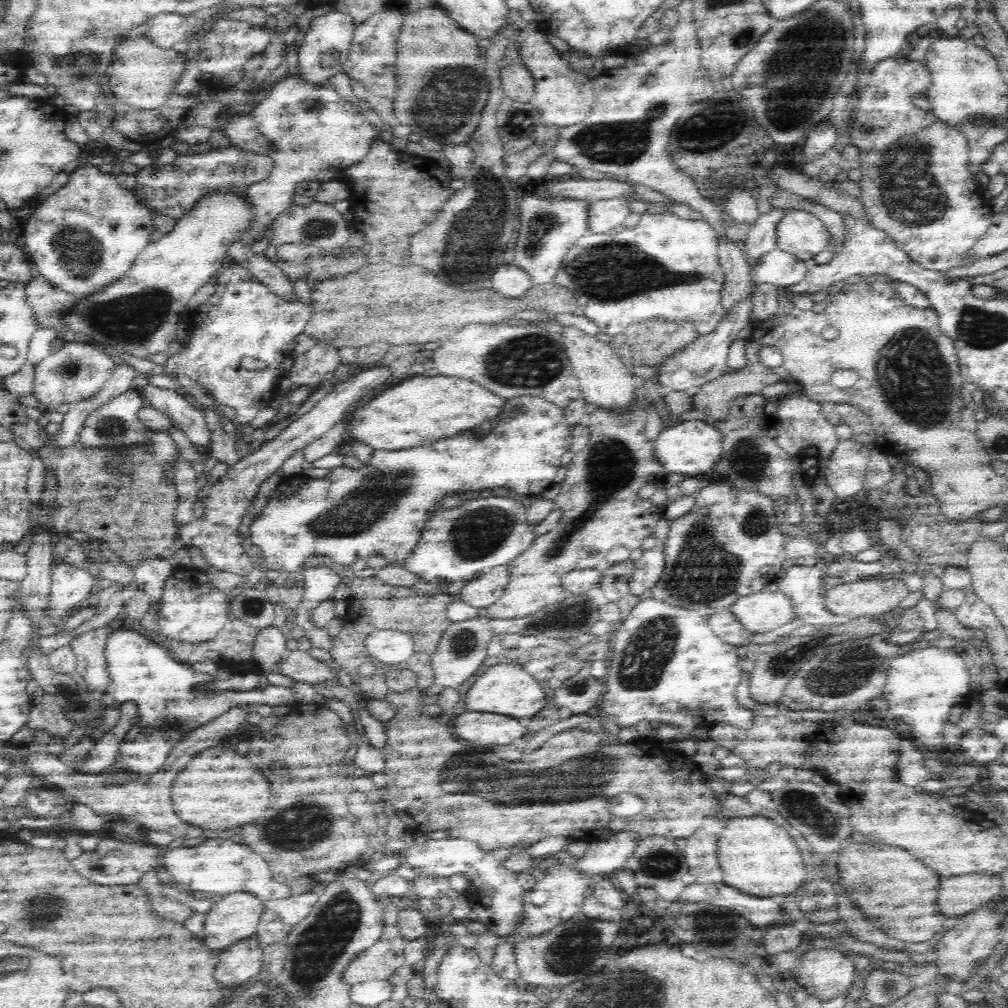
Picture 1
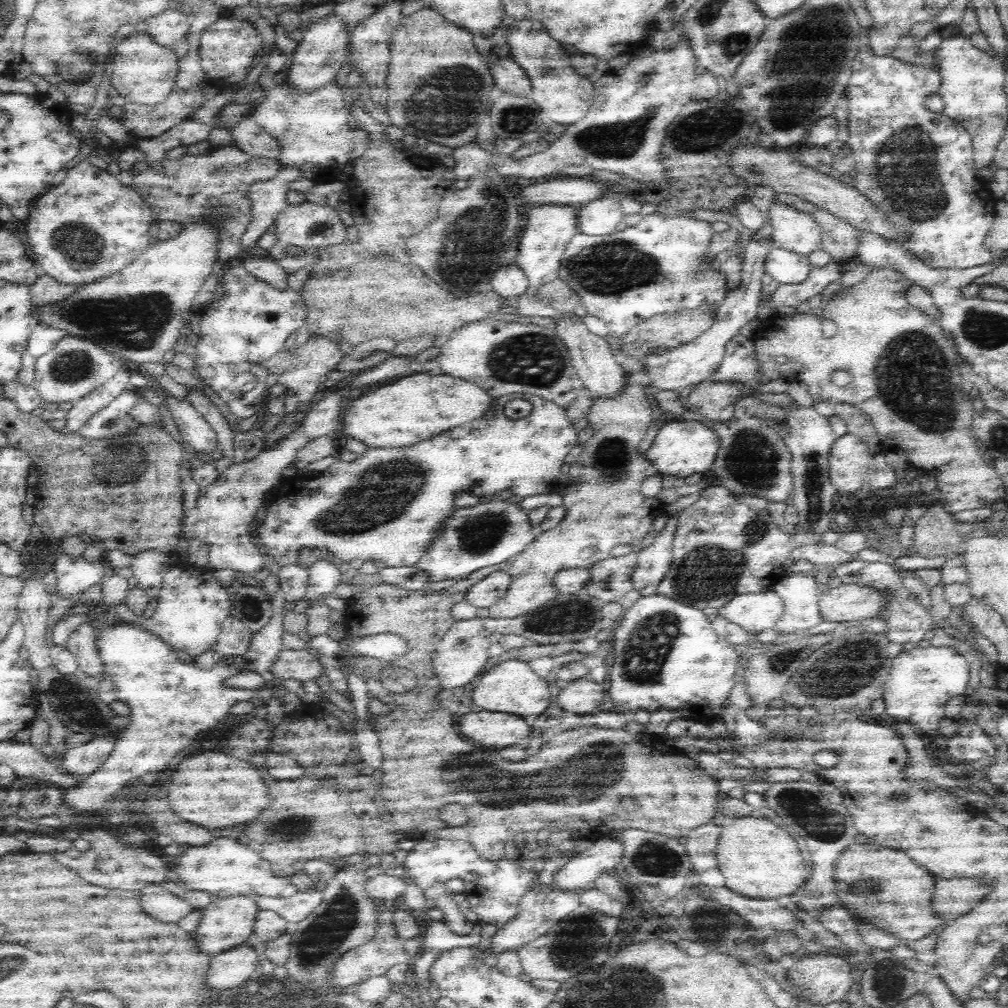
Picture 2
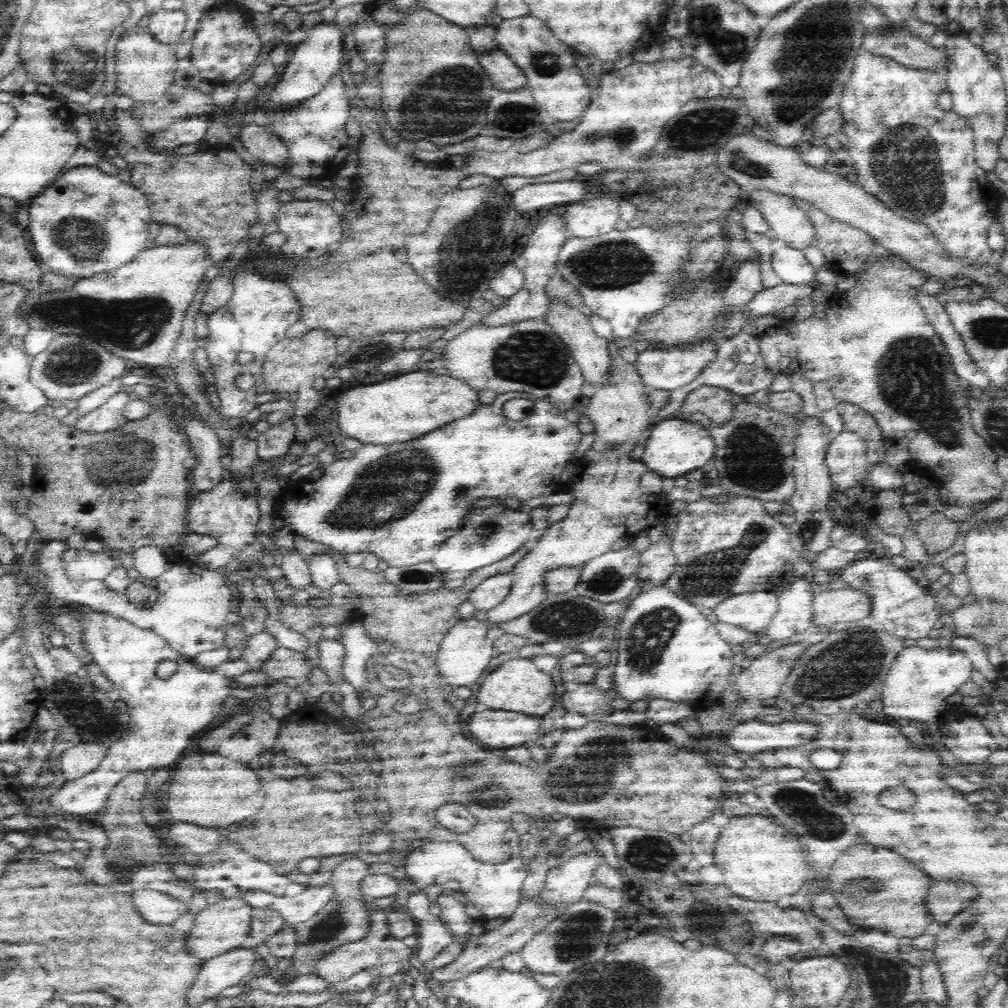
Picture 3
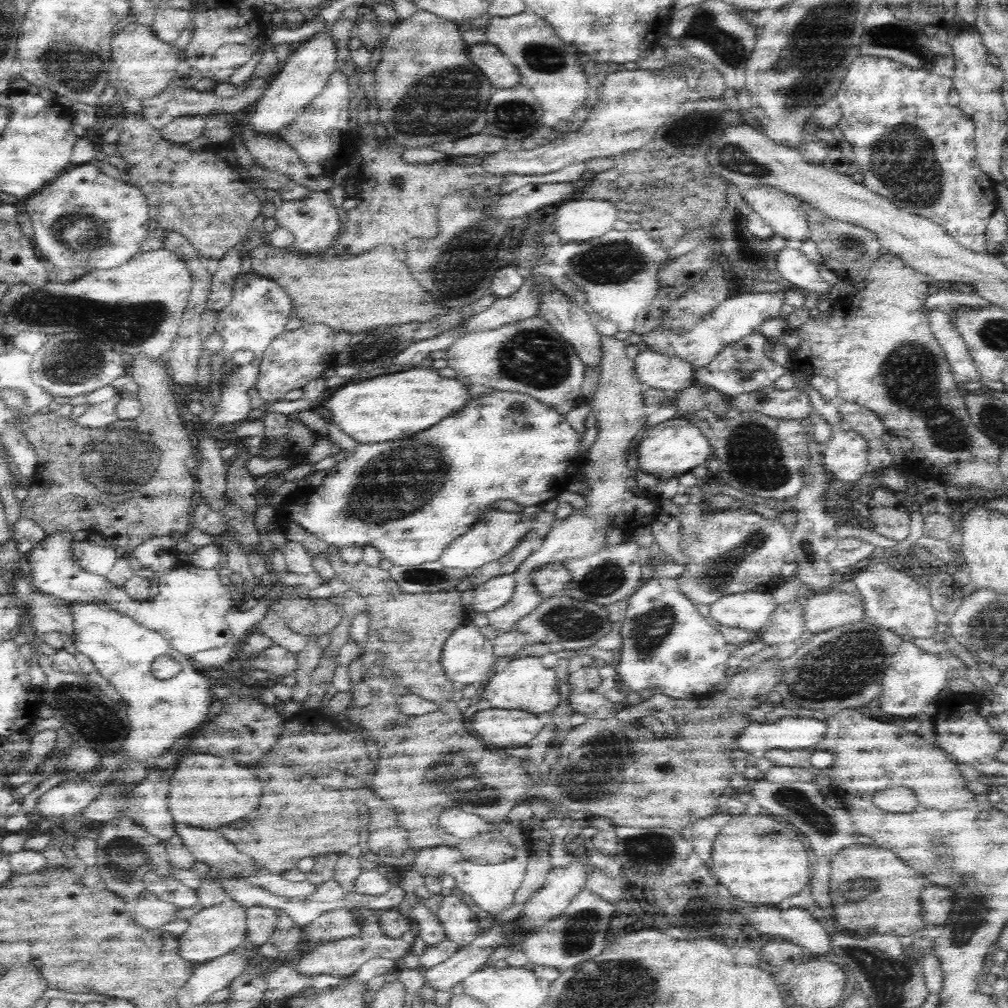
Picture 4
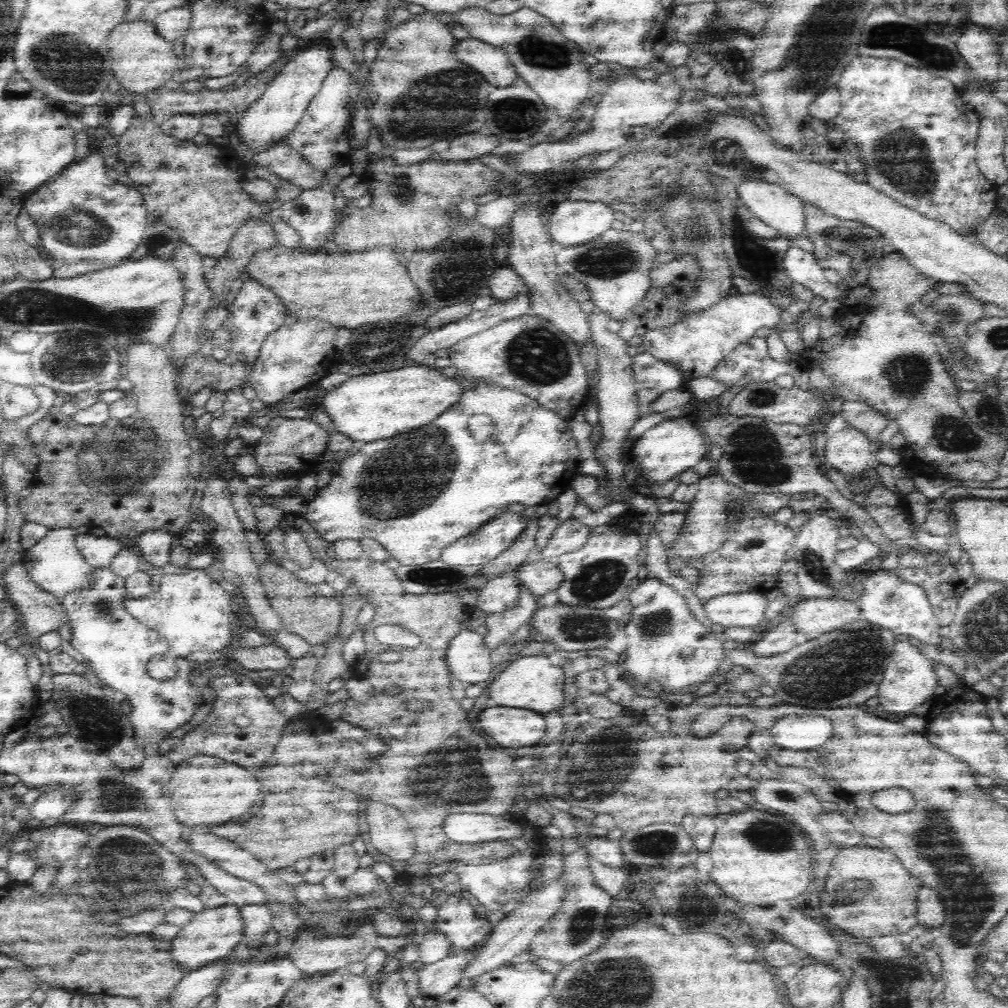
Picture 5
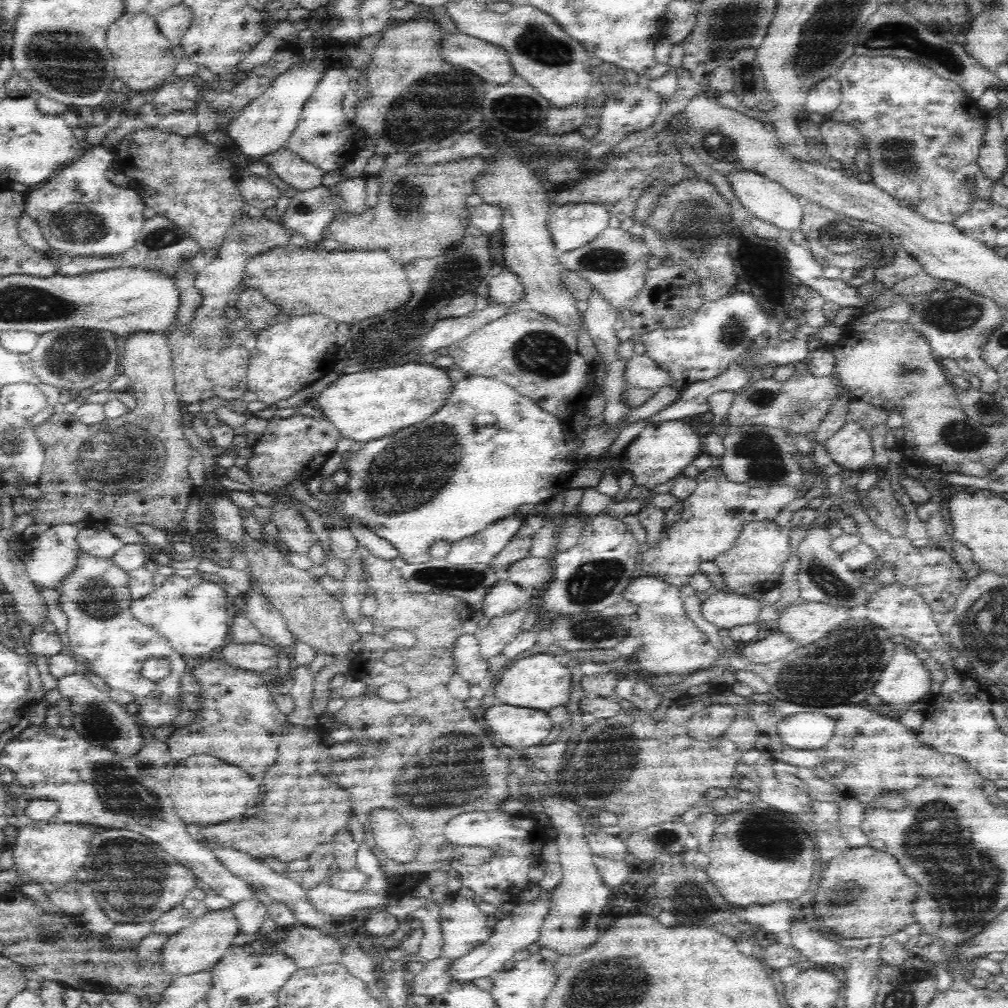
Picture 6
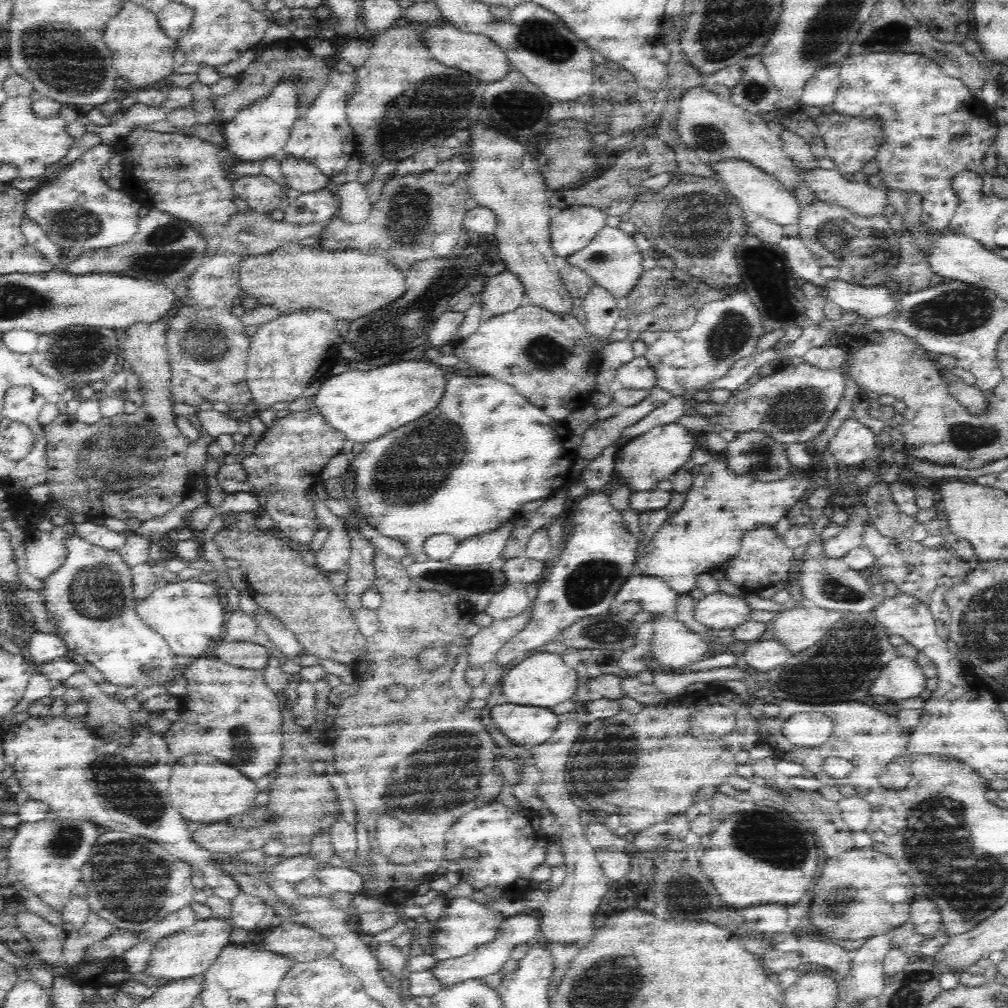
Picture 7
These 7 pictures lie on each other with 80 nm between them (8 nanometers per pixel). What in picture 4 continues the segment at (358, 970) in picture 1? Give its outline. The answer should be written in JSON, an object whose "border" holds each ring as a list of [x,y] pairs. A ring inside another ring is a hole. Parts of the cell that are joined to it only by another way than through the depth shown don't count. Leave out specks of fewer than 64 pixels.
{"border":[[[366,912],[364,917],[364,929],[362,934],[354,938],[346,938],[328,946],[322,946],[318,950],[308,952],[304,959],[298,962],[297,971],[307,976],[334,976],[336,978],[352,977],[364,963],[373,958],[386,958],[401,964],[404,957],[410,954],[411,946],[401,938],[390,938],[382,931],[380,913]]]}

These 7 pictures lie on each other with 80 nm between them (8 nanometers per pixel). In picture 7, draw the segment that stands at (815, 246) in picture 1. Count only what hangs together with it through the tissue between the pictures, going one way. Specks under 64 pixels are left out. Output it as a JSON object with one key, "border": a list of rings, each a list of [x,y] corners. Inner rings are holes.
{"border":[[[742,159],[726,160],[717,163],[711,163],[717,178],[725,186],[726,192],[731,194],[736,203],[740,205],[743,212],[750,217],[760,217],[784,226],[796,226],[801,217],[801,208],[797,198],[789,191],[778,179],[764,171],[750,165]]]}

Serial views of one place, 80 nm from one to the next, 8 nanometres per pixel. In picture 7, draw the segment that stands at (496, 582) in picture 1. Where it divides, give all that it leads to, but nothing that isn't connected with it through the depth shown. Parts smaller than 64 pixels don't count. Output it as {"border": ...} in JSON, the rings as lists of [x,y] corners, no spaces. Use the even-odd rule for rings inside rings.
{"border":[[[507,583],[492,594],[485,612],[497,622],[502,618],[510,618],[524,612],[531,602],[531,598],[522,586]]]}

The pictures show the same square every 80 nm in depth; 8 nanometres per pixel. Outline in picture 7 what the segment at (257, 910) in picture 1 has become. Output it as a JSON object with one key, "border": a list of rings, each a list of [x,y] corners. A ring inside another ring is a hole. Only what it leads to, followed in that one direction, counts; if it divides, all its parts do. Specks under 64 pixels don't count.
{"border":[[[208,918],[197,921],[188,929],[182,930],[170,937],[162,938],[158,941],[156,950],[152,951],[150,961],[147,964],[146,973],[154,977],[166,979],[166,981],[181,980],[203,975],[210,970],[210,966],[216,962],[218,955],[231,945],[231,933],[235,926],[234,920],[218,918]]]}

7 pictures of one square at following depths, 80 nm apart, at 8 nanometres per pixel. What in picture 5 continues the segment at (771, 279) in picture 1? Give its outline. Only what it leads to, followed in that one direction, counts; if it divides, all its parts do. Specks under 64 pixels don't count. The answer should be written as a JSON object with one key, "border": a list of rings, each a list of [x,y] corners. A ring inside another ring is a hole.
{"border":[[[788,247],[782,258],[782,267],[791,282],[798,283],[816,296],[835,298],[840,294],[836,284],[826,281],[824,269],[818,264],[815,255],[799,247]]]}

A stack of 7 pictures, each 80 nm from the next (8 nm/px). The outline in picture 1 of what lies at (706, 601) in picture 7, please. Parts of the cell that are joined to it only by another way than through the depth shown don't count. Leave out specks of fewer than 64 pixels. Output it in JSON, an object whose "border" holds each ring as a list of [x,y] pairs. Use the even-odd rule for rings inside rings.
{"border":[[[759,590],[739,598],[731,606],[735,617],[752,634],[772,632],[788,624],[794,616],[795,604],[780,590]]]}

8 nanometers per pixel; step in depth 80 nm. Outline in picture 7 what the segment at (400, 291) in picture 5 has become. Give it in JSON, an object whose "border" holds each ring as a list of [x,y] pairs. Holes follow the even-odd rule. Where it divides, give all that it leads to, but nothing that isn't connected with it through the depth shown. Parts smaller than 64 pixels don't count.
{"border":[[[290,243],[268,254],[246,257],[239,268],[239,287],[242,294],[253,296],[262,305],[273,306],[282,314],[303,310],[326,310],[334,320],[358,320],[362,316],[374,314],[384,306],[396,302],[406,292],[404,274],[390,264],[380,254],[362,254],[358,250],[327,251],[318,245],[305,247],[300,243]]]}

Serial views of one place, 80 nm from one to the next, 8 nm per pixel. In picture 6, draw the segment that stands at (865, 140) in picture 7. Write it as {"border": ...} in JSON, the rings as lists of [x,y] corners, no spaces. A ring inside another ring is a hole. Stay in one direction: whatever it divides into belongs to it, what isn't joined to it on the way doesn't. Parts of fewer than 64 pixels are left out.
{"border":[[[827,118],[821,125],[821,136],[825,142],[827,152],[838,162],[843,164],[844,170],[854,164],[856,150],[864,148],[862,135],[856,133],[856,127],[852,125],[836,124]]]}

